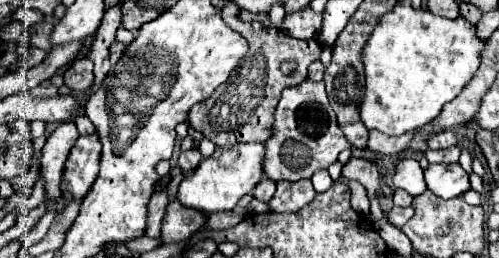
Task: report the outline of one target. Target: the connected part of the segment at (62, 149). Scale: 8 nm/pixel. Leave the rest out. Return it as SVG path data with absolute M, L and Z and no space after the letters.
M65 122L61 124L49 138L43 148L41 156L41 174L45 176L45 190L47 198L55 200L53 206L57 204L61 190L61 174L63 174L63 164L69 156L69 148L73 148L75 140L79 138L79 132L75 128L75 122Z

